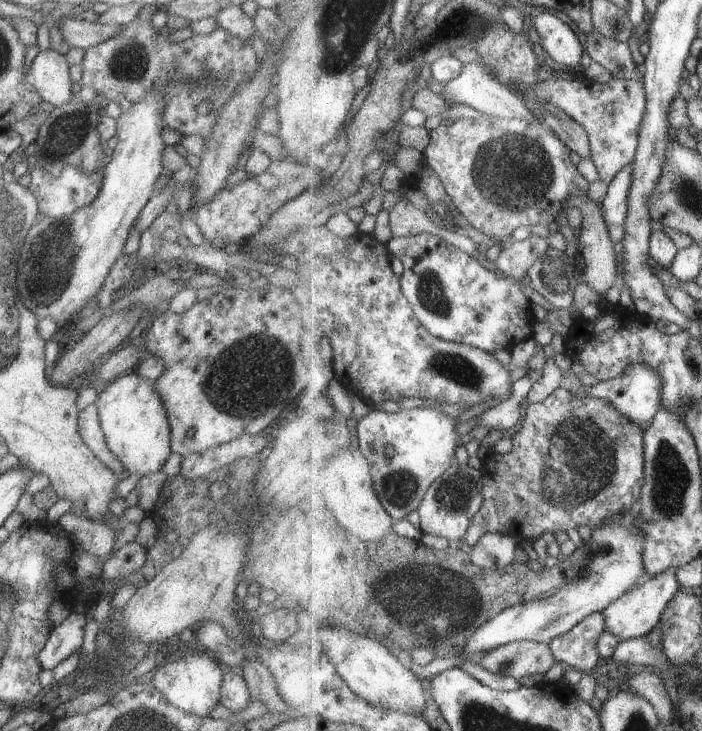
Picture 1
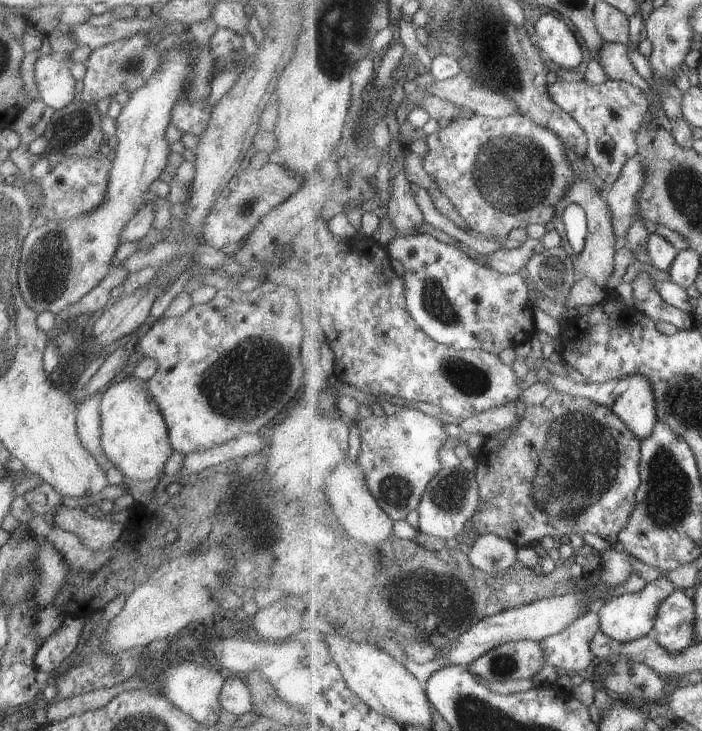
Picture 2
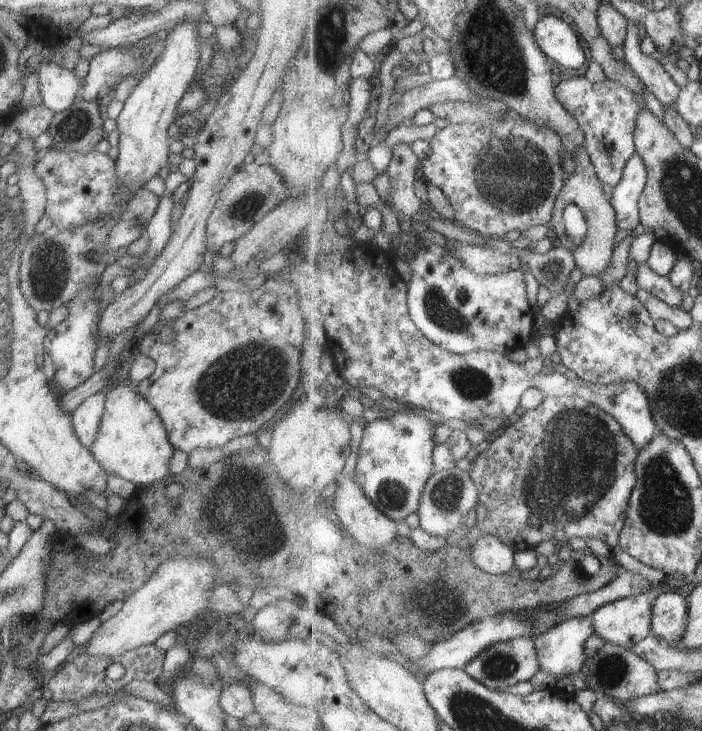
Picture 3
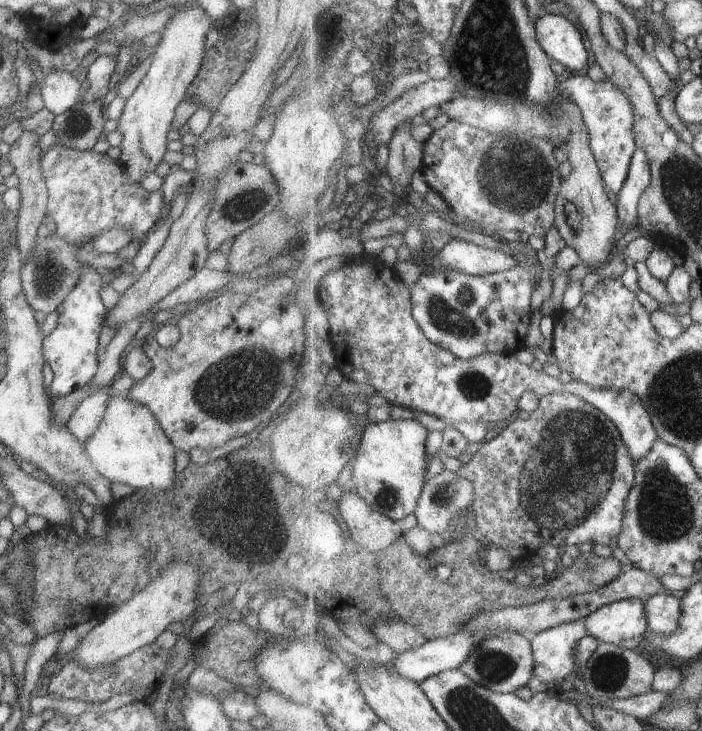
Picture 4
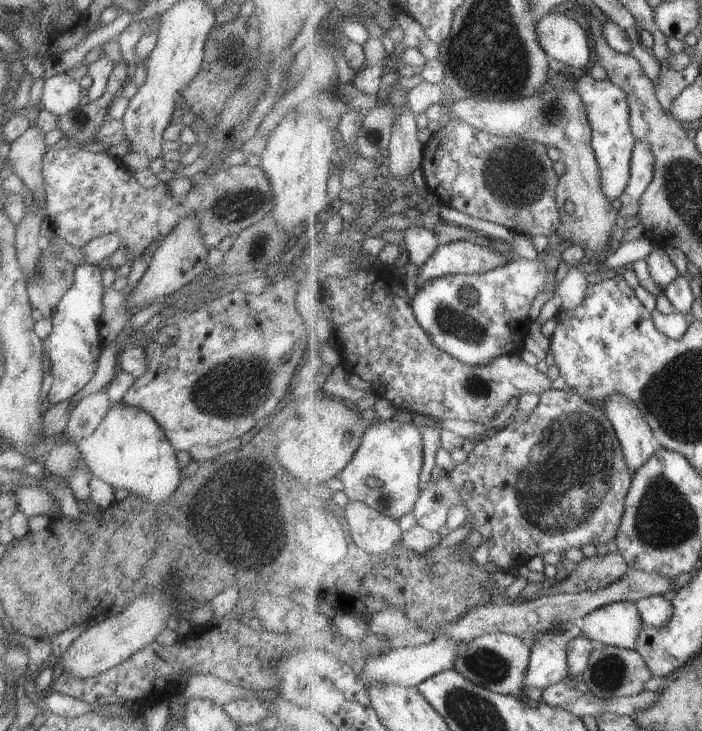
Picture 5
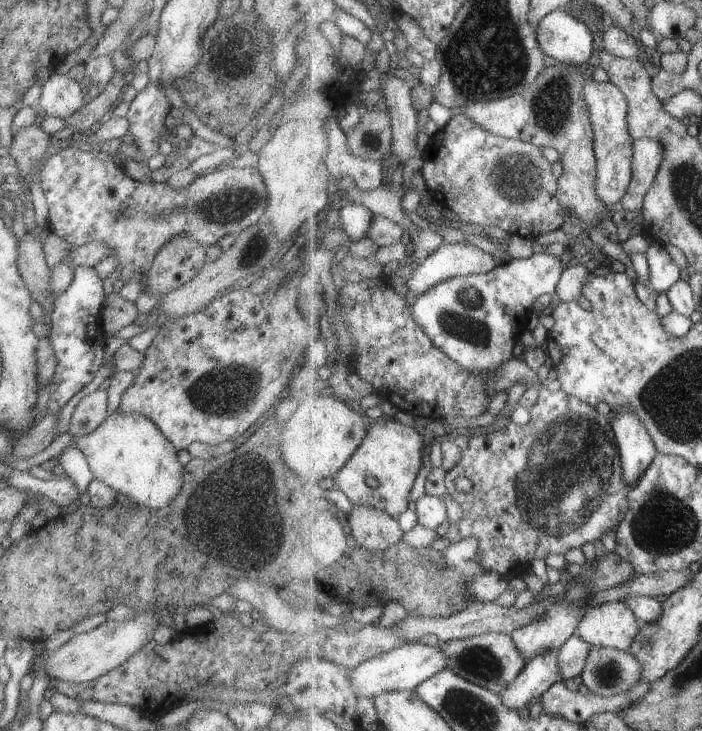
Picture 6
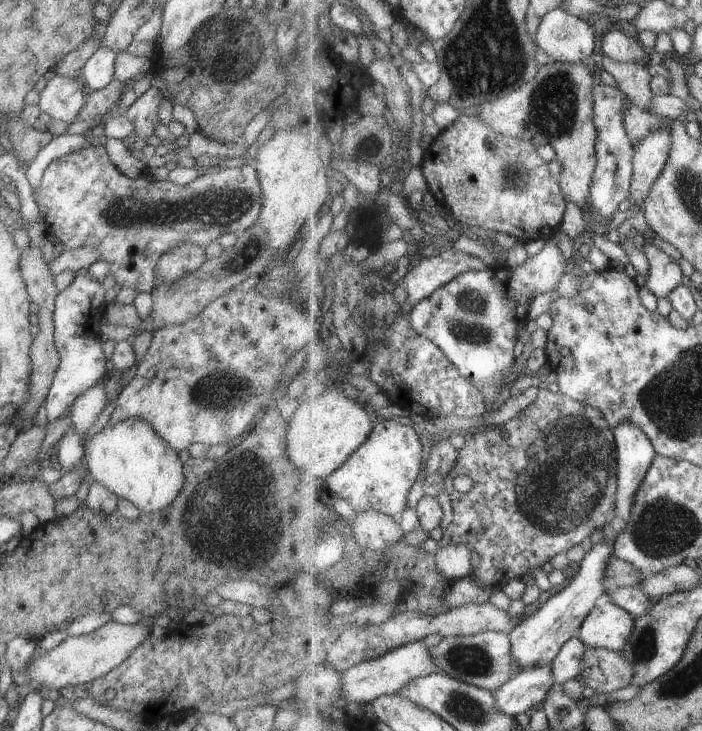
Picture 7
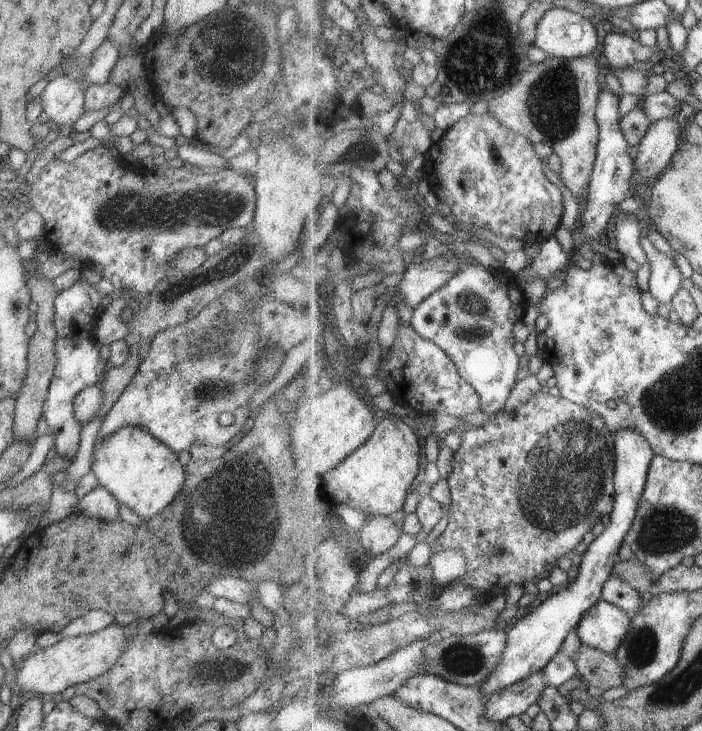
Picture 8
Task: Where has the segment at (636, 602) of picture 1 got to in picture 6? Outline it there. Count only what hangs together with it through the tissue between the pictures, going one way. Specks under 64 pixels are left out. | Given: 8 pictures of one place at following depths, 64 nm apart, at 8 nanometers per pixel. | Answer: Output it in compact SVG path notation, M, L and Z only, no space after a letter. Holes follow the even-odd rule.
M606 602L590 609L578 633L593 646L630 651L641 626L639 617L626 602Z

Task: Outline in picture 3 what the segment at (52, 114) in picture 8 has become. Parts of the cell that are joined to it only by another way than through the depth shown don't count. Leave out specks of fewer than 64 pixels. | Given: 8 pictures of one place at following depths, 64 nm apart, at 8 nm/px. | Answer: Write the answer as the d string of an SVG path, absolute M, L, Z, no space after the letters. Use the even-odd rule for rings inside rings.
M38 62L34 65L40 77L43 104L55 114L70 108L80 98L82 86L74 71L58 66L56 62Z

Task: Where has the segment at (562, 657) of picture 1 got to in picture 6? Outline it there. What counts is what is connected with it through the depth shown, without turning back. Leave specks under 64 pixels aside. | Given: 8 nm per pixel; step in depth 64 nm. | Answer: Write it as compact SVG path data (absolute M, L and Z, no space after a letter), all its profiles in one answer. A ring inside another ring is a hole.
M554 650L550 654L542 654L529 660L526 669L500 694L508 708L524 708L535 703L558 682L563 680L560 672L560 652Z

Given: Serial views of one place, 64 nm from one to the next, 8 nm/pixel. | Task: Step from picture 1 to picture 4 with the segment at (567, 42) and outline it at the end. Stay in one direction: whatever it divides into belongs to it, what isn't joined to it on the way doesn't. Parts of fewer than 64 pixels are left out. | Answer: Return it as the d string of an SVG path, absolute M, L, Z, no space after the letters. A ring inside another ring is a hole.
M562 14L541 15L538 26L540 44L550 57L563 63L569 71L582 72L590 64L590 50L580 25Z

